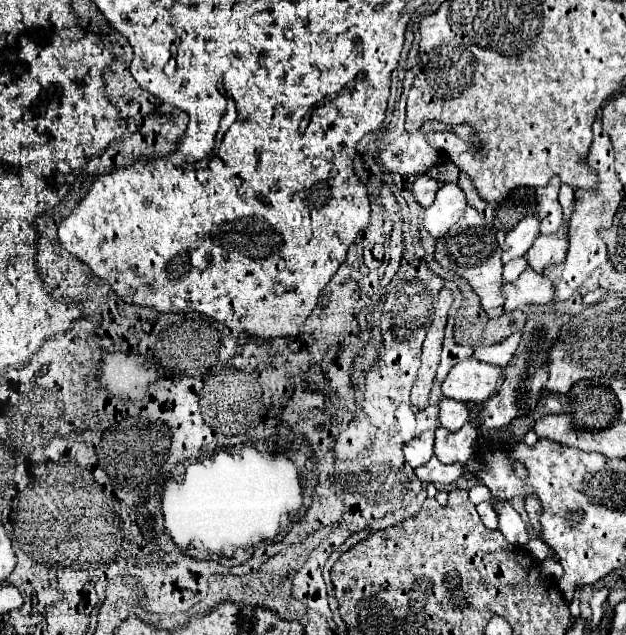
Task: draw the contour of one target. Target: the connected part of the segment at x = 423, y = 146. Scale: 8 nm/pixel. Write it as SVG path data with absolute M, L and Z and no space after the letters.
M426 122L424 128L416 134L406 134L404 138L396 138L380 152L380 160L388 172L396 174L420 174L442 162L442 152L428 146L424 140L424 132L428 130L444 130L446 126L436 122Z

